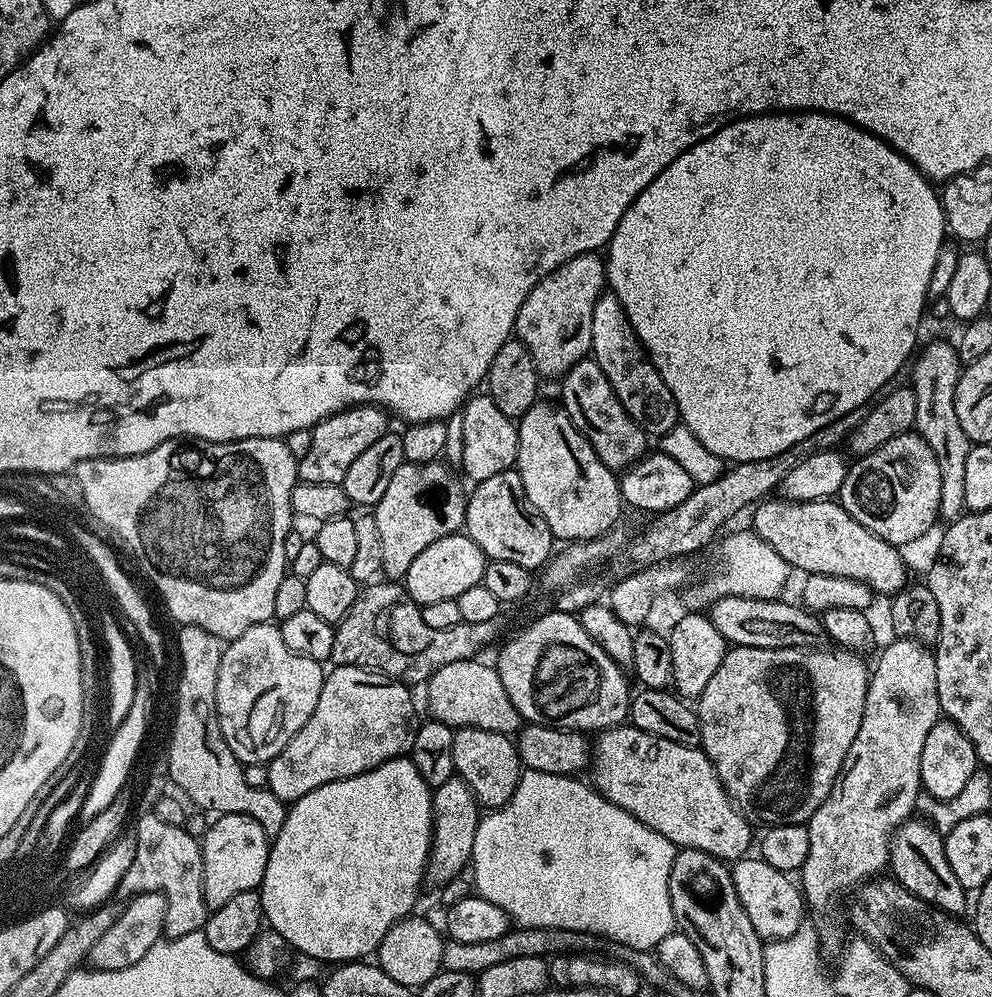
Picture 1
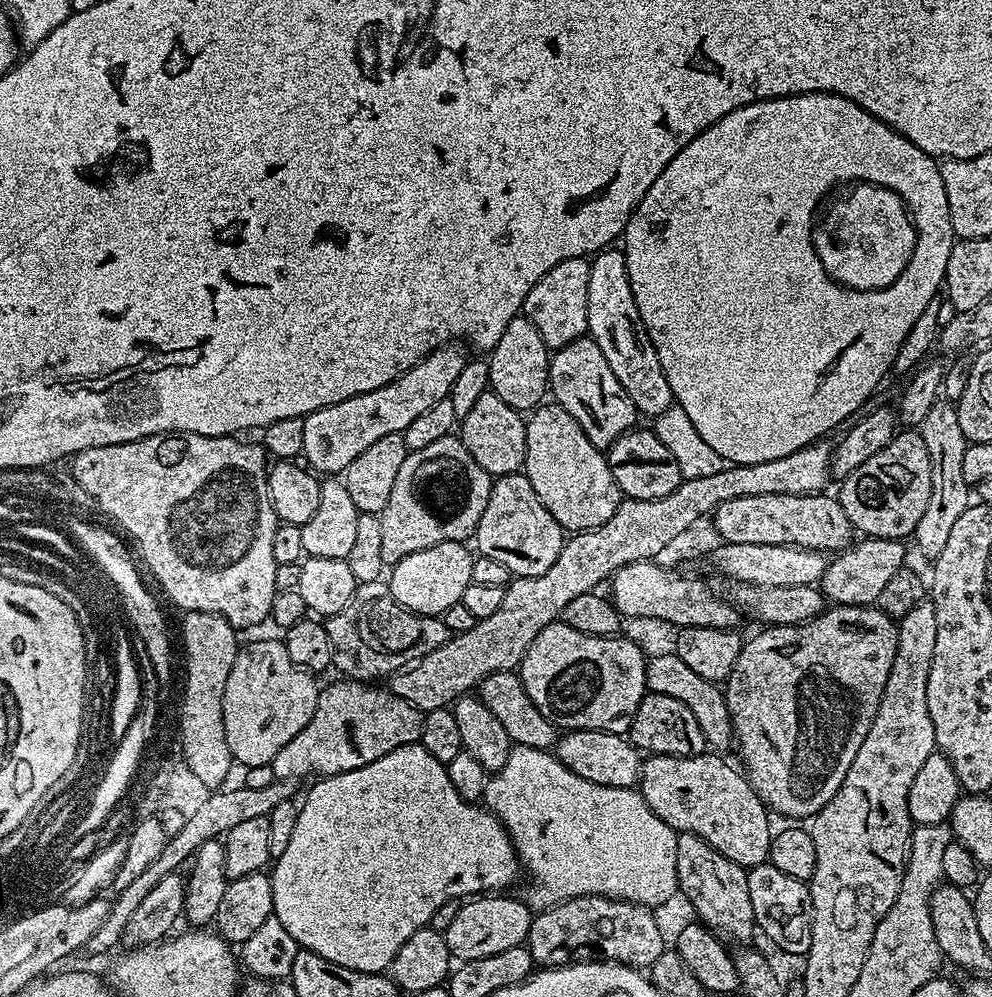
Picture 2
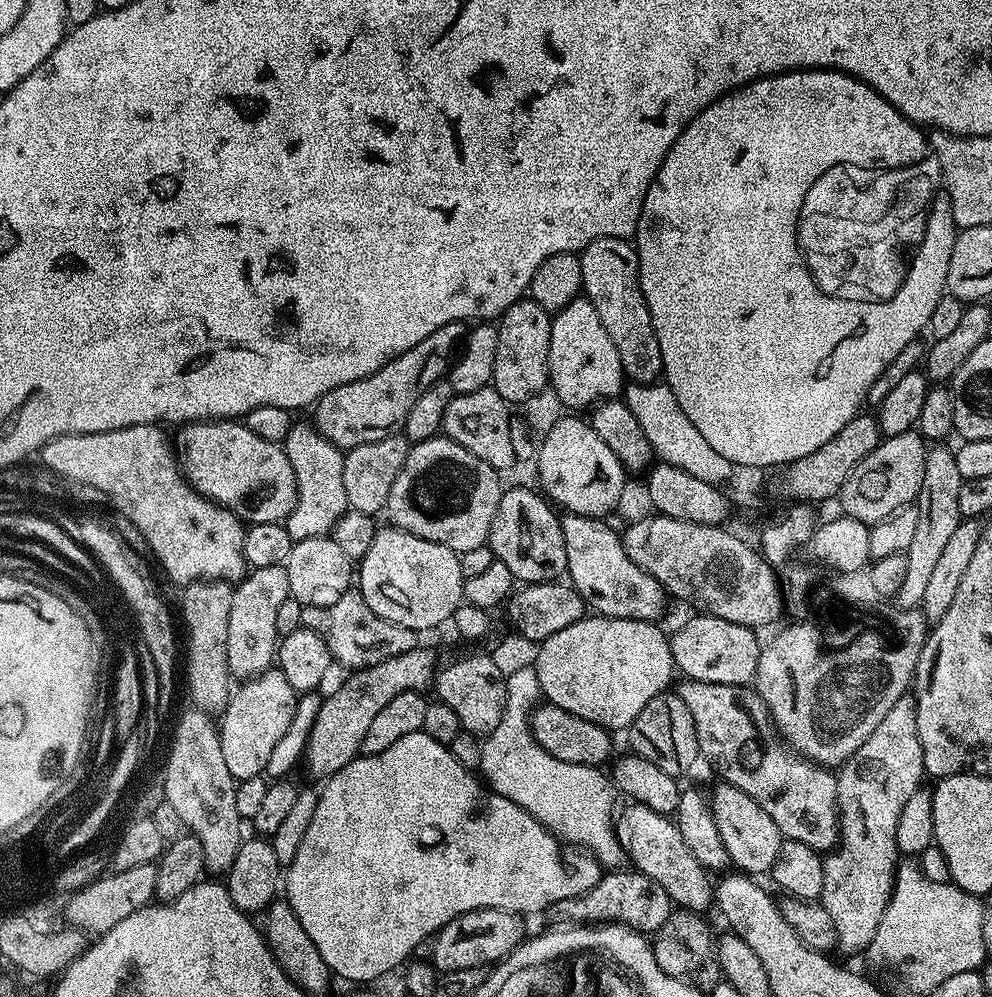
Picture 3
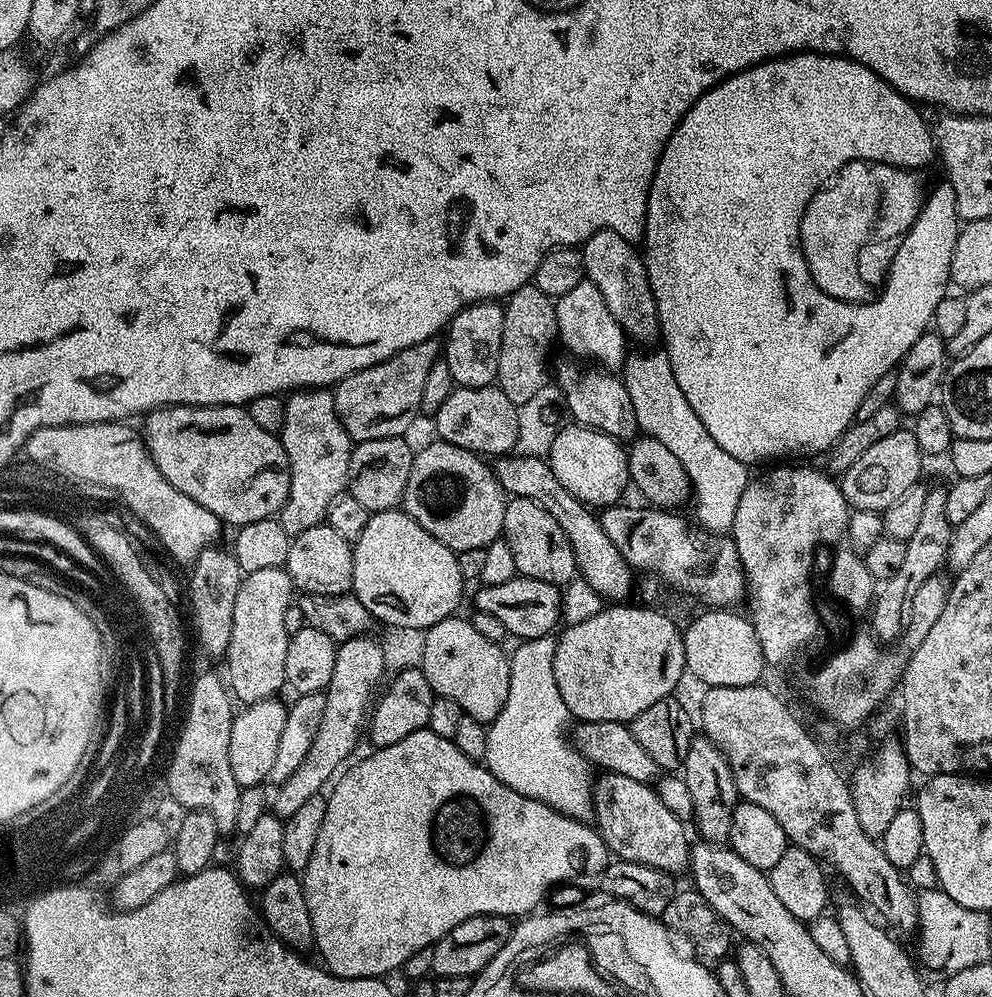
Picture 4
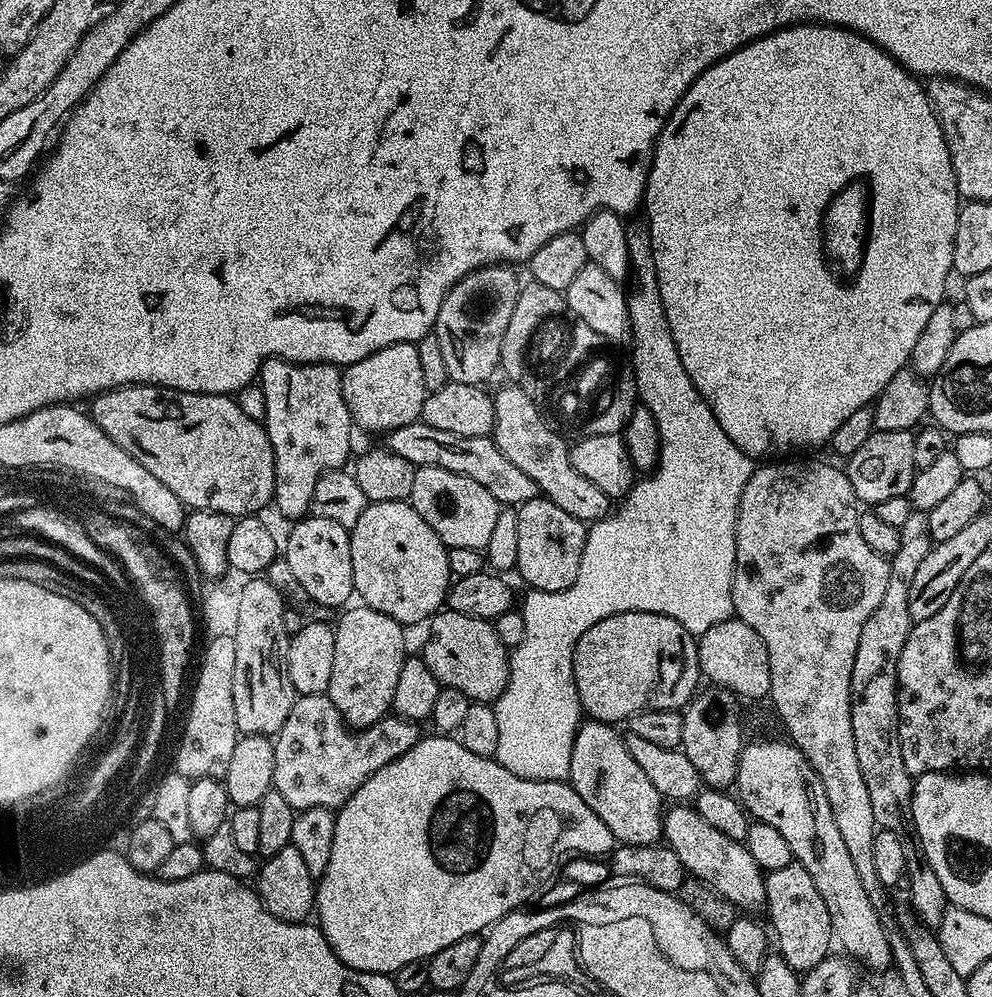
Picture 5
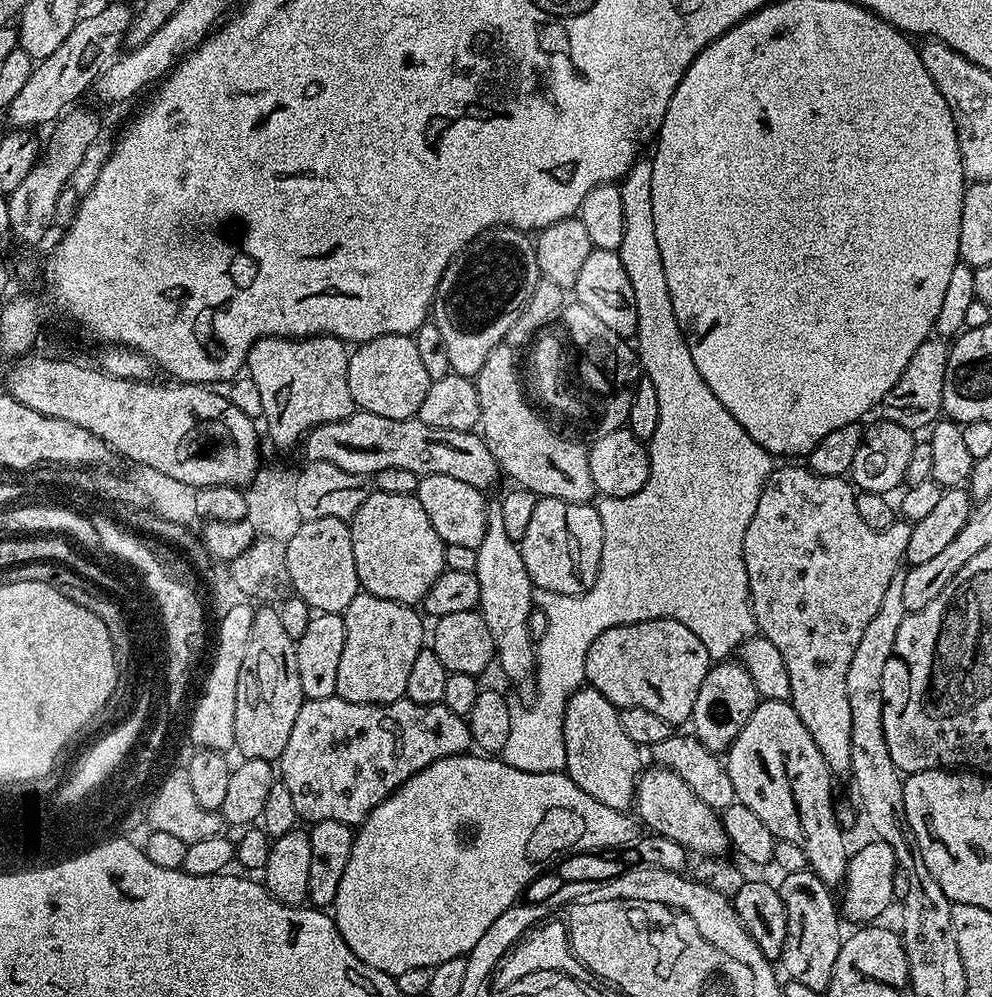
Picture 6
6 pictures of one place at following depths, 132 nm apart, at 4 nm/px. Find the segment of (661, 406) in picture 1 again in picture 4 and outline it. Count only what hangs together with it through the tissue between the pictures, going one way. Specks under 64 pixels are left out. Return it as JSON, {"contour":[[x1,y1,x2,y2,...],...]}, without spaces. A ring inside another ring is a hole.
{"contour":[[609,228,595,232,582,245,584,257,584,274,587,280,594,282,598,290,602,290,602,298,606,298,606,306,610,314,622,326,625,337,629,341,637,340,637,345,652,346,660,336,660,319,654,302,654,294,650,290,648,271,644,265,644,257,637,245,631,240,622,238,622,234,611,232]]}

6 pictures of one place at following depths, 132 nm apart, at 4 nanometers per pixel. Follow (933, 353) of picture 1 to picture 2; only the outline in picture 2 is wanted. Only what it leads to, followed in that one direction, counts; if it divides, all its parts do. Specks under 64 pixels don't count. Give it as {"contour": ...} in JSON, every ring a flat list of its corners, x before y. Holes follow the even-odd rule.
{"contour":[[943,398,937,400,934,406,930,406,930,414,926,414,926,418,918,426,918,431,930,454,932,493,930,502,926,502,926,511,918,521,914,541,916,540,922,555,934,558,942,554,954,522,958,522,958,518,962,518,962,514,970,506,970,486,962,474,962,457,966,454,969,443,962,434,962,425,958,423,955,403]]}

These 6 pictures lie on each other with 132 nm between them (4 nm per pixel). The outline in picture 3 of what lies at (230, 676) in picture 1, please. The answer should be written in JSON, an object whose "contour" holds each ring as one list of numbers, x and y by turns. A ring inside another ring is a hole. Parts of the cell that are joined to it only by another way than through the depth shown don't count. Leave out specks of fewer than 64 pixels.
{"contour":[[267,670,251,679,243,681,239,685,240,689,231,693,228,704,224,707,222,715,218,720,218,733,220,736,220,745,222,746,222,758,226,761,226,767,236,781,248,778,254,778,264,772,266,762,270,762,270,753,274,746,286,734,290,722,296,713,296,701,298,694,286,682,286,678,278,670]]}

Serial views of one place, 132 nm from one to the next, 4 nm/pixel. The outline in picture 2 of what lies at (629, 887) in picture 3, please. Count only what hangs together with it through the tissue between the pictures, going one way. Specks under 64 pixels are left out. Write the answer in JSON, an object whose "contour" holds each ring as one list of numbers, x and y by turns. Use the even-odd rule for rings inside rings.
{"contour":[[570,896,567,900,562,901,560,904,553,904,551,908,545,908,537,911,532,917,532,925,528,931,528,938,526,941,526,947,528,952,532,956,533,965,539,966,540,964,544,968,548,968,552,964,552,948,593,948,596,952,601,952,601,957,607,958,609,961,623,964,626,968,634,968,637,970,651,969,654,961,660,957,666,950,666,944,664,944,664,932,660,929,660,924,655,920,653,909,644,907,643,904,631,904,628,900,611,900,609,896]]}

